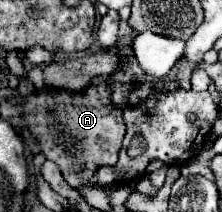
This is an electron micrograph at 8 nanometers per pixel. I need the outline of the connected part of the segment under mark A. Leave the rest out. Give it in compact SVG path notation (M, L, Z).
M108 77L92 79L92 83L80 93L44 87L42 91L34 91L28 99L20 99L24 123L40 141L46 159L54 161L60 167L70 187L80 187L84 183L92 185L92 173L102 167L102 161L118 161L126 125L122 121L122 111L112 103L108 105Z

